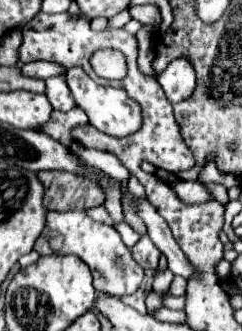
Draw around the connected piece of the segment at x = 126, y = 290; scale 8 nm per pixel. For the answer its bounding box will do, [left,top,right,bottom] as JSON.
[35,211,143,297]

